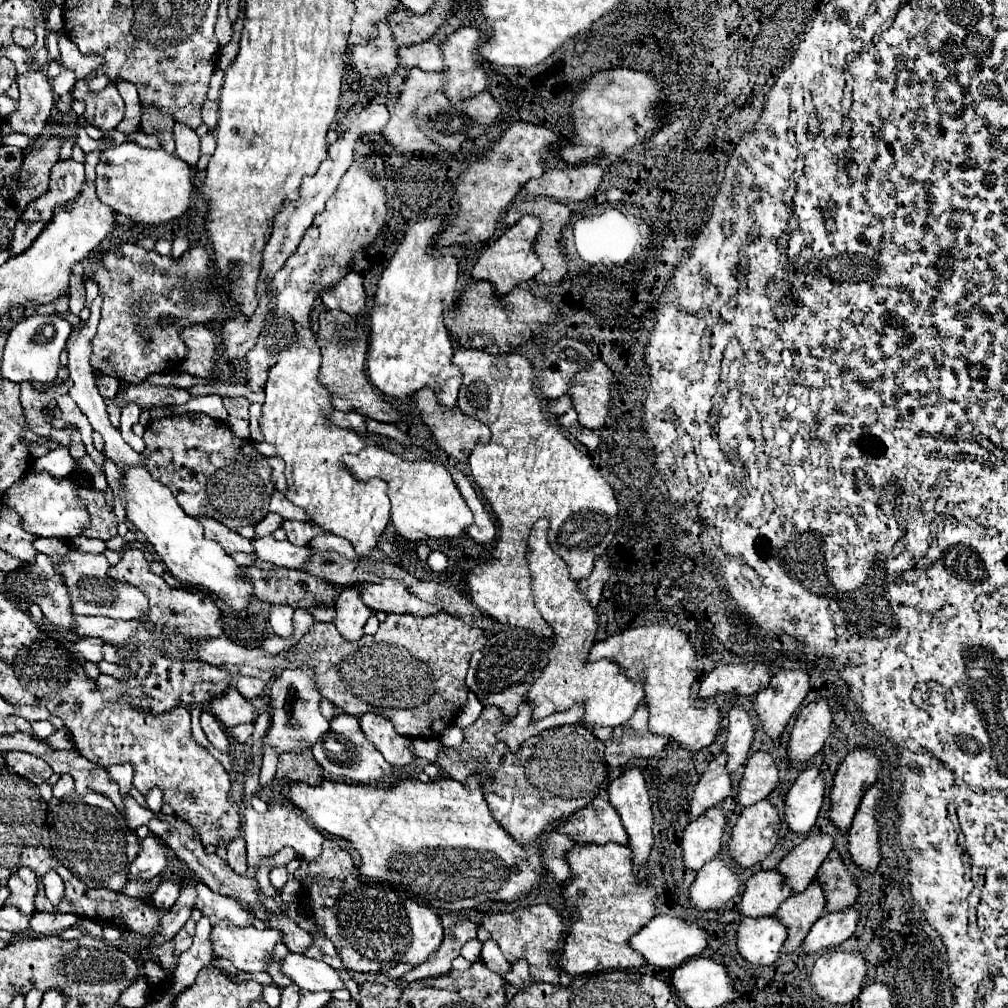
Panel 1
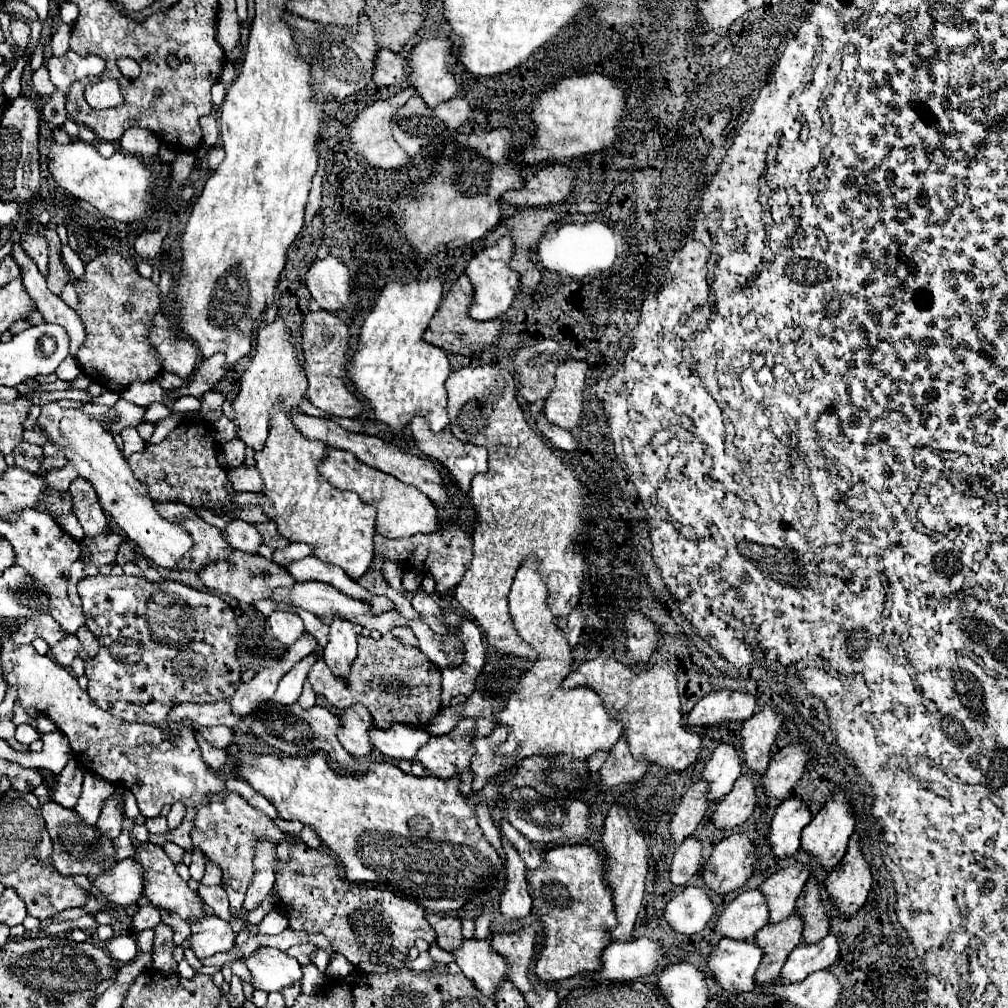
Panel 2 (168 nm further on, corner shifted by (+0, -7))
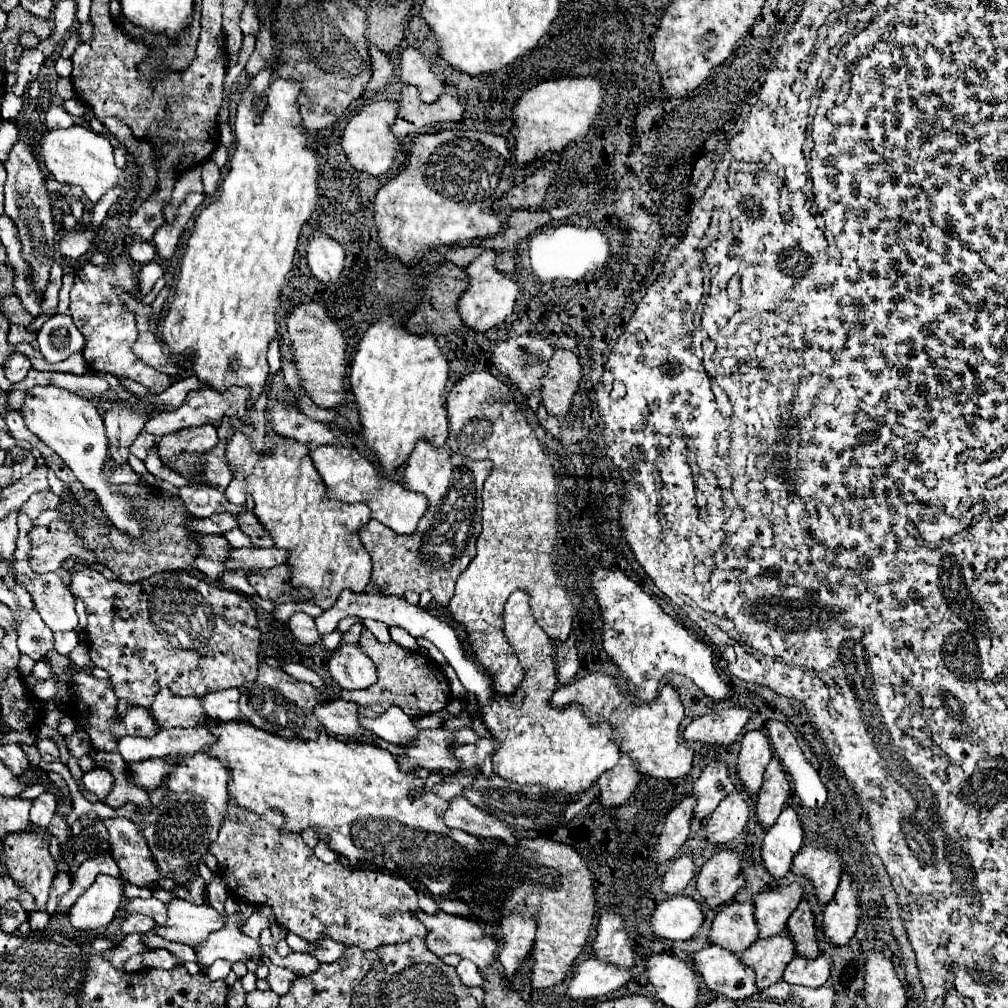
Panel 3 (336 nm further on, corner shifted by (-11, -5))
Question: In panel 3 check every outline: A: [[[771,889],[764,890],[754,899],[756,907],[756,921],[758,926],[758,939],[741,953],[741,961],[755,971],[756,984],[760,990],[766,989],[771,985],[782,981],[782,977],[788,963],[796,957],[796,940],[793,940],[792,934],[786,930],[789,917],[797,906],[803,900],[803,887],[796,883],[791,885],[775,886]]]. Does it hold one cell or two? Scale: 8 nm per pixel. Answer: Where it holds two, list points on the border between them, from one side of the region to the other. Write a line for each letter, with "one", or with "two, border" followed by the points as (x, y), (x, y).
A: two, border (785, 930), (771, 935), (758, 938)

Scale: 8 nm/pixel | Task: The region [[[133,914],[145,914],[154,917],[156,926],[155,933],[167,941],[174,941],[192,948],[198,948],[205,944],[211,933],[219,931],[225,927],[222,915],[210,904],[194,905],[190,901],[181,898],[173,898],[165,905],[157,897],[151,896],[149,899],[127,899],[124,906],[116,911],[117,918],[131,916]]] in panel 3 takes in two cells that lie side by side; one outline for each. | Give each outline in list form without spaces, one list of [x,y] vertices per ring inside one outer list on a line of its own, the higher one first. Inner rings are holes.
[[[151,896],[149,899],[127,899],[124,906],[116,911],[117,918],[131,916],[133,914],[145,914],[154,917],[156,926],[164,926],[167,923],[167,907],[157,897]]]
[[[173,898],[166,907],[166,925],[155,926],[154,930],[167,941],[198,948],[211,933],[225,927],[222,915],[210,904],[194,905],[186,899]]]

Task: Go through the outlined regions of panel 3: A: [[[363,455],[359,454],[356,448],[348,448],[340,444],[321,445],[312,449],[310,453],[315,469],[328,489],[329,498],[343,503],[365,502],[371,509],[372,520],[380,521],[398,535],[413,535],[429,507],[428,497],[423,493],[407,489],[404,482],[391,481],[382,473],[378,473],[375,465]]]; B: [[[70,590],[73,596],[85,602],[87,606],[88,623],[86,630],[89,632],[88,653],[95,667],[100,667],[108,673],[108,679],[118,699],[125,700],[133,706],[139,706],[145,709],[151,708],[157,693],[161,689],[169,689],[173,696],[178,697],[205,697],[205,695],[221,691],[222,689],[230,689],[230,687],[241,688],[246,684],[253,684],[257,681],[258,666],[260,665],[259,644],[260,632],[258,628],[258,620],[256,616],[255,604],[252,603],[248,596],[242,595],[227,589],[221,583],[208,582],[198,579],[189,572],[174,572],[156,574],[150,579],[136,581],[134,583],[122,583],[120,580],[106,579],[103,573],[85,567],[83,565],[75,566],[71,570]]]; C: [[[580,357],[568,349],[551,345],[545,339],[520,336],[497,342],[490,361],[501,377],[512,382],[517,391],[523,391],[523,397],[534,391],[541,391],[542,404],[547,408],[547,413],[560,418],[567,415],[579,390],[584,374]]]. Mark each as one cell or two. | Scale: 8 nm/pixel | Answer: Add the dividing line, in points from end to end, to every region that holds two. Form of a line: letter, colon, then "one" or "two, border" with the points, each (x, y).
A: one
B: one
C: two, border (556, 347), (548, 360), (548, 370), (541, 377), (541, 390)

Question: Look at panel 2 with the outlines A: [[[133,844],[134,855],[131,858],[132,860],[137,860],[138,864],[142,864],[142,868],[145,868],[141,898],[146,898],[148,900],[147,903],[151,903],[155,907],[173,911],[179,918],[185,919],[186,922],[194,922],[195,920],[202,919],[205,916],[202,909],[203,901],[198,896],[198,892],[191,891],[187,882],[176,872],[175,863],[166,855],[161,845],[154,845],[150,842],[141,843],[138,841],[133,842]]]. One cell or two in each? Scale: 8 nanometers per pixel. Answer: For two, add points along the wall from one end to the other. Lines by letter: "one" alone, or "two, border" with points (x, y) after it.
A: one

